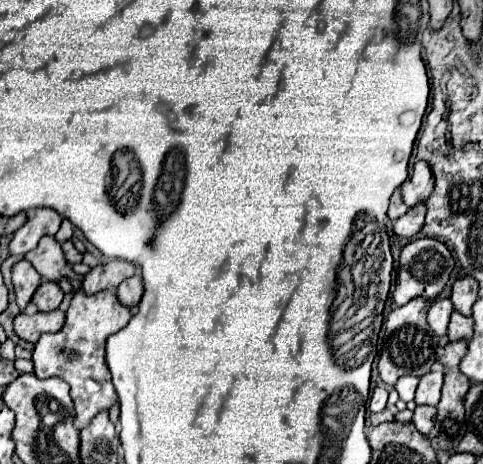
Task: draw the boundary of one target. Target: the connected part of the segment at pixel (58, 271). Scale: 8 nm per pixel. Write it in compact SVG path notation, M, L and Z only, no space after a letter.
M53 236L41 238L39 246L25 254L25 260L29 260L45 280L83 280L83 276L75 274L65 262L61 244Z

